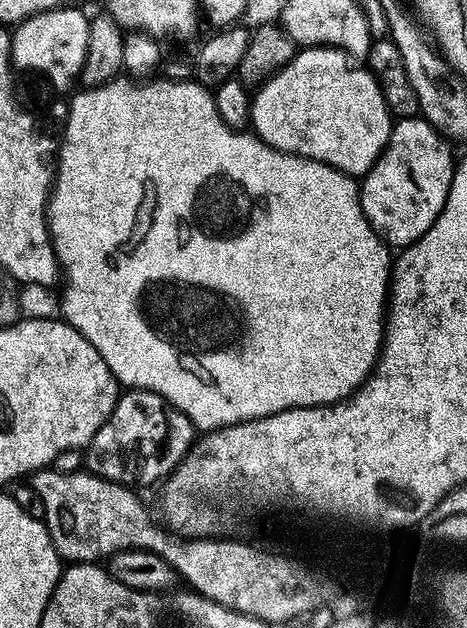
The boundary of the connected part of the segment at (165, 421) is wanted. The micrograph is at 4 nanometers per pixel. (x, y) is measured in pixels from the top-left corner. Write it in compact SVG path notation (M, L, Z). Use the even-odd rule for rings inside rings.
M139 390L125 391L117 400L111 418L86 446L87 471L103 480L129 486L163 481L184 459L190 447L190 440L182 432L182 426L186 425L187 417L158 394Z

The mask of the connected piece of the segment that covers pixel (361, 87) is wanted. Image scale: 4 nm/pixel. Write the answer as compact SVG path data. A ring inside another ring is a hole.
M308 46L297 51L291 62L260 86L252 100L251 127L265 144L328 164L353 178L363 177L384 153L393 123L371 72L339 48Z

